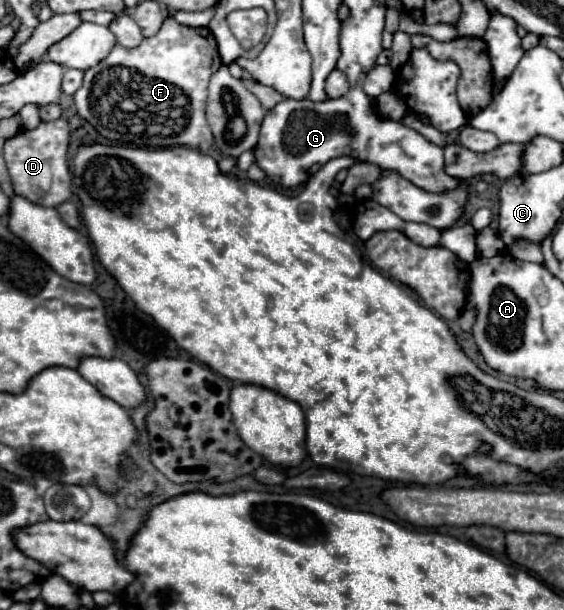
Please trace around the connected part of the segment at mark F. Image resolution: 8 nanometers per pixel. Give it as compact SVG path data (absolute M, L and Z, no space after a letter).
M168 17L160 31L146 37L138 47L126 49L114 45L110 55L102 59L96 67L84 71L84 83L74 93L74 105L82 119L86 119L102 137L136 147L174 147L186 145L198 151L208 151L214 143L212 131L206 121L206 97L208 81L212 73L220 69L220 55L216 51L216 41L206 27L184 27L176 19Z

